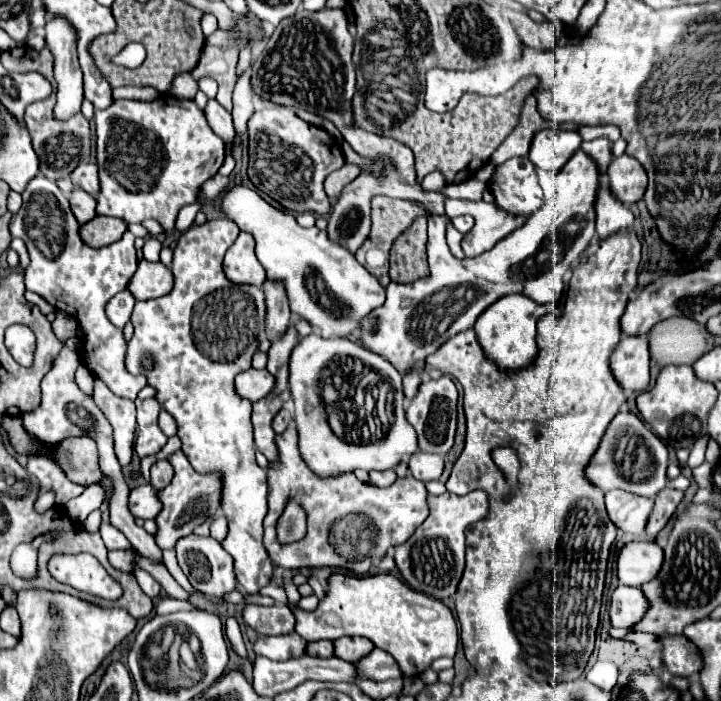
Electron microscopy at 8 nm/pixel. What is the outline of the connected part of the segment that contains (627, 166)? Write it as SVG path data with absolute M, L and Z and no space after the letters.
M628 154L614 158L606 174L610 180L610 190L620 202L636 204L638 200L642 200L648 178L642 164L636 158L630 158Z

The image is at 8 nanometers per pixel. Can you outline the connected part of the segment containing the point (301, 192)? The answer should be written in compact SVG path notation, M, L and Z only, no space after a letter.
M266 106L248 120L248 136L248 178L260 192L264 192L282 208L294 214L330 214L332 206L322 188L322 182L330 172L344 166L344 154L340 150L340 144L326 130L302 122L290 108Z

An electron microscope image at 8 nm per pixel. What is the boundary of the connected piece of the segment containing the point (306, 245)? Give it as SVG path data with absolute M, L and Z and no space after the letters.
M246 186L230 188L220 208L241 231L250 232L256 240L256 258L266 270L266 278L282 282L290 310L320 330L324 338L346 336L358 330L360 320L374 308L382 306L386 296L378 280L356 262L356 258L338 244L328 240L324 230L302 228L292 214L270 206L258 192Z

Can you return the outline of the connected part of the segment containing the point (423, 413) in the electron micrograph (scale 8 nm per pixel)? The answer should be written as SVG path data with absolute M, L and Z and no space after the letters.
M444 374L438 380L428 380L420 384L418 394L406 408L406 420L414 426L418 434L418 448L420 452L430 454L446 454L454 444L454 430L456 430L456 402L458 402L458 390L456 384L448 374Z

